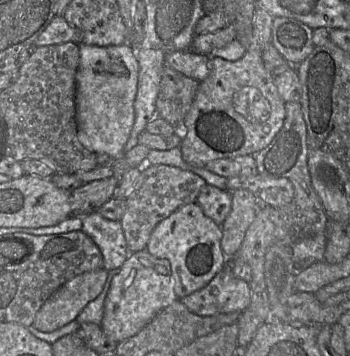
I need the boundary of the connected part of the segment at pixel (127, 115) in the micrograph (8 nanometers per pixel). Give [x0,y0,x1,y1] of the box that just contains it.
[75,42,139,161]

